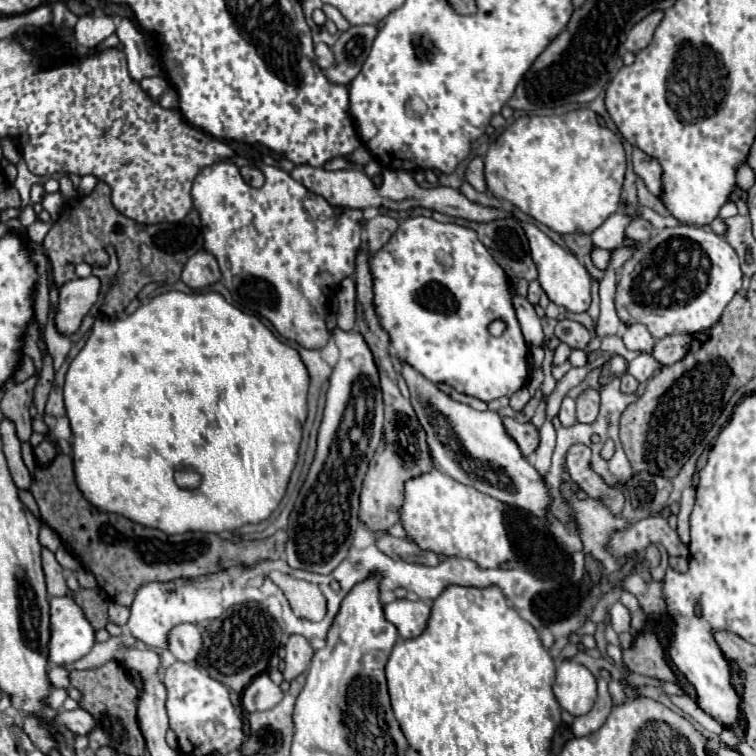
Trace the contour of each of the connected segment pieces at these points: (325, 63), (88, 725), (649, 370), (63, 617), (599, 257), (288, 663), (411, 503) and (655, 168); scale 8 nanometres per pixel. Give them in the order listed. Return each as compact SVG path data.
M317 43L317 45L315 45L315 61L317 61L317 65L319 65L321 69L331 67L331 63L333 63L333 53L331 53L331 49L329 49L325 43Z
M81 707L73 709L73 711L59 711L55 717L55 723L65 725L75 735L89 735L91 729L95 729L95 725L97 725L95 717L91 717L91 713L87 713Z
M641 353L639 357L635 357L635 359L629 363L629 367L627 367L627 371L629 371L639 383L647 381L647 379L653 375L653 371L657 371L657 369L663 369L663 365L661 365L657 359L653 359L651 355L645 355L645 353Z
M53 597L51 605L51 641L49 661L69 665L85 657L95 643L95 629L73 597Z
M595 247L593 253L591 253L591 259L593 259L593 263L595 263L599 269L605 269L605 267L609 265L609 255L611 255L611 251L605 251L605 249Z
M291 635L285 643L285 669L283 669L283 677L287 681L295 679L297 675L301 675L309 663L311 663L311 657L313 657L313 649L311 645L307 643L305 637L301 635Z
M433 469L427 475L407 481L401 521L407 529L407 537L413 539L421 549L445 553L449 557L473 559L481 569L491 569L499 567L513 555L503 525L503 511L505 503L499 499L493 499L475 487L463 485Z
M633 149L633 155L631 155L631 161L633 161L633 171L637 177L643 179L643 183L647 185L647 189L655 195L659 195L659 187L661 187L661 165L657 159L649 157L647 153L643 153L641 149Z

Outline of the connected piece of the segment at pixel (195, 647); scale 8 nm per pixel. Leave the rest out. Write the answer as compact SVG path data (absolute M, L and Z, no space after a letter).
M193 623L175 625L175 629L171 629L171 633L167 637L167 645L169 645L169 651L173 653L173 657L177 661L195 663L197 653L201 649L199 627Z

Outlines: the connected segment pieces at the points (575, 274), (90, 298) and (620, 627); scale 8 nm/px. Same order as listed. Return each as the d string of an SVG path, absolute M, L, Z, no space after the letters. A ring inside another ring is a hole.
M521 223L525 233L527 233L527 239L529 239L529 249L531 249L531 257L537 265L537 271L539 271L539 277L537 281L541 283L543 291L547 293L547 297L559 305L559 307L565 307L567 311L573 311L573 313L583 313L589 309L591 305L591 279L589 279L589 273L587 269L581 265L581 261L561 249L555 241L551 241L543 231L539 231L535 225L529 225L529 223Z
M91 275L85 279L71 279L59 289L55 327L61 335L73 335L79 329L83 317L99 297L99 287L99 279Z
M613 609L613 629L615 631L629 631L631 613L629 609Z

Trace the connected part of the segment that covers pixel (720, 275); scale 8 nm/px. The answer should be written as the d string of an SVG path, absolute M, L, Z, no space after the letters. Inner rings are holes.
M693 225L663 229L643 243L623 265L615 309L623 325L643 323L655 339L675 333L699 333L719 321L723 309L741 289L741 267L735 249L717 233Z

